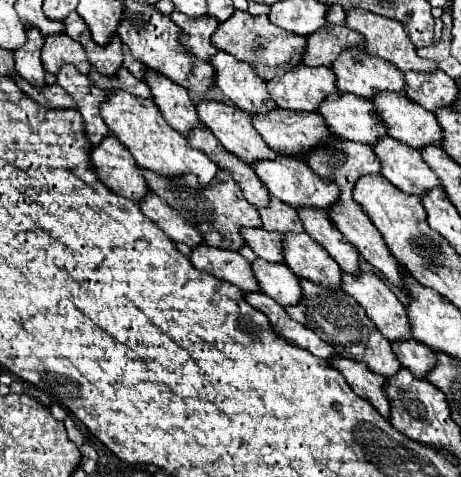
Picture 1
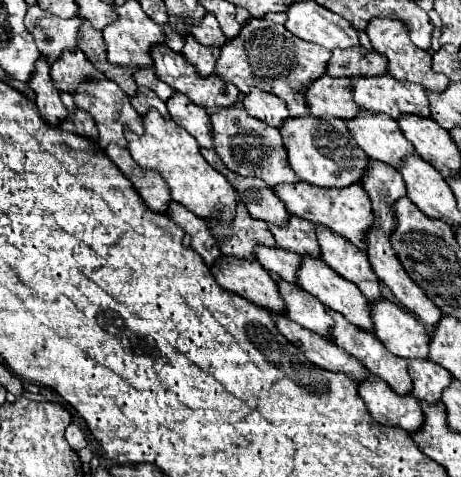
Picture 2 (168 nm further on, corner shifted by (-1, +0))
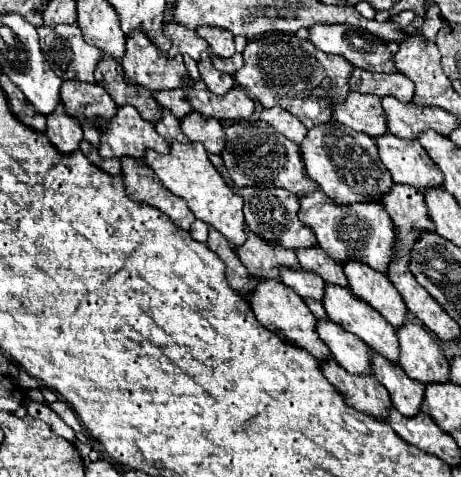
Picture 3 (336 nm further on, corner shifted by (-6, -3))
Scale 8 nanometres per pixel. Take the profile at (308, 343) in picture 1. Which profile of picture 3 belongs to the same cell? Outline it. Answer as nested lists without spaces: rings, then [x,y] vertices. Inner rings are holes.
[[[334,360],[322,362],[322,372],[328,382],[344,396],[344,402],[354,410],[366,412],[376,420],[386,420],[392,410],[390,394],[374,376],[354,376],[342,370],[342,366]]]

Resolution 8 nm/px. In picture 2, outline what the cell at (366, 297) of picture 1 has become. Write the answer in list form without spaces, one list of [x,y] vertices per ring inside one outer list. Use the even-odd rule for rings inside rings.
[[[381,297],[369,305],[373,333],[397,357],[427,359],[429,333],[425,325],[407,309]]]

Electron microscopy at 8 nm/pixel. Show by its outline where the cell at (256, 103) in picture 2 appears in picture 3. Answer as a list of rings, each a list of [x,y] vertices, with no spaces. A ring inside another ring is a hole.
[[[270,108],[270,110],[264,110],[262,116],[260,116],[266,124],[270,124],[276,132],[280,132],[282,136],[286,136],[288,140],[300,144],[306,136],[306,126],[290,112],[282,110],[282,108]]]

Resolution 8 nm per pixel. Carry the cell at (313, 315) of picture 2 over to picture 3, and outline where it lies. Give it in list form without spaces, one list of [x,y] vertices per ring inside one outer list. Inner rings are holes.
[[[318,320],[318,334],[332,350],[332,358],[350,374],[372,374],[370,348],[330,320]]]

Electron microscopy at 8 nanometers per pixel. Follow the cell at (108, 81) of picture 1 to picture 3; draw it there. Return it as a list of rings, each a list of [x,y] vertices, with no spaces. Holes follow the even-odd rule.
[[[164,108],[162,120],[156,122],[154,126],[156,126],[158,134],[164,136],[168,142],[174,142],[174,140],[178,140],[178,142],[190,142],[190,140],[182,134],[182,130],[180,130],[180,120],[176,120],[176,118],[172,116],[172,112],[166,110],[166,108]]]

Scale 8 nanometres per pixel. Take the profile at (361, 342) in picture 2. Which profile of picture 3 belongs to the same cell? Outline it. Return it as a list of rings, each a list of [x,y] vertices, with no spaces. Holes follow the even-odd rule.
[[[372,352],[372,370],[380,384],[388,390],[392,404],[400,414],[412,418],[420,412],[426,386],[416,380],[410,380],[404,370],[400,370],[400,366],[388,362],[376,352]]]

